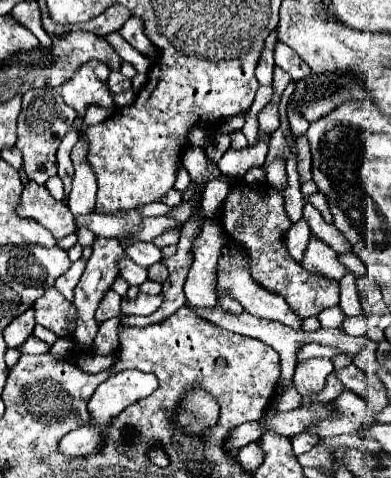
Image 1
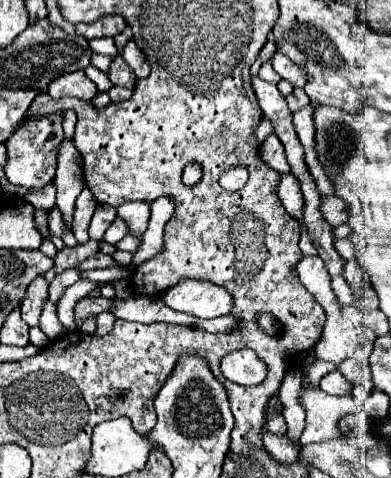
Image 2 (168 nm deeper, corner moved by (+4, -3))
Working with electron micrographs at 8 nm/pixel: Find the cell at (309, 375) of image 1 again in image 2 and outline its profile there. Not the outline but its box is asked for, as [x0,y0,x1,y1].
[301,383,353,445]

